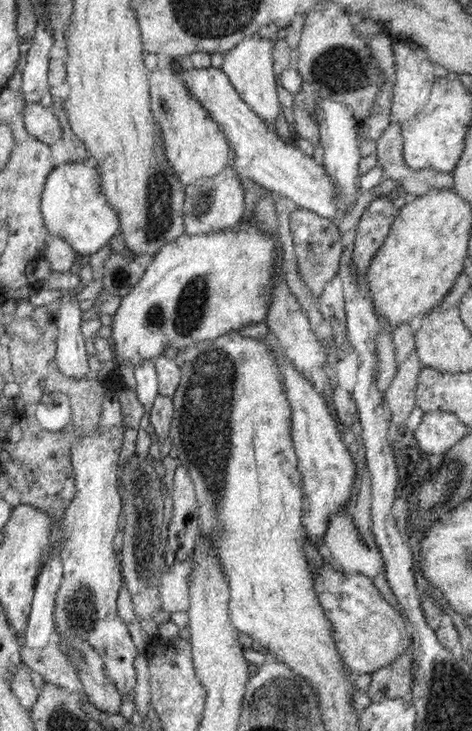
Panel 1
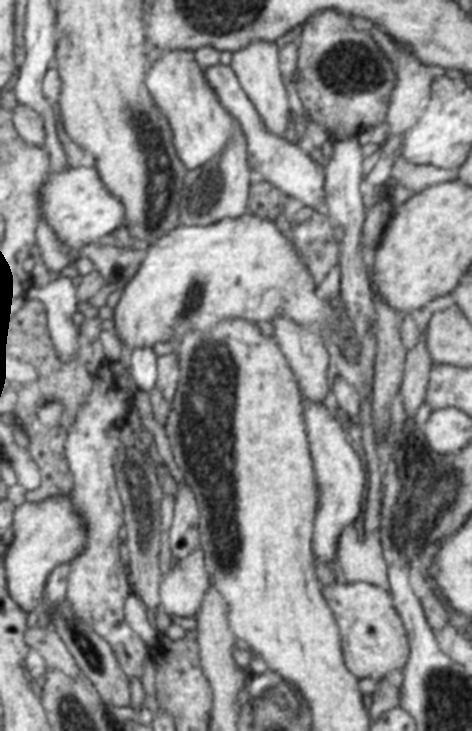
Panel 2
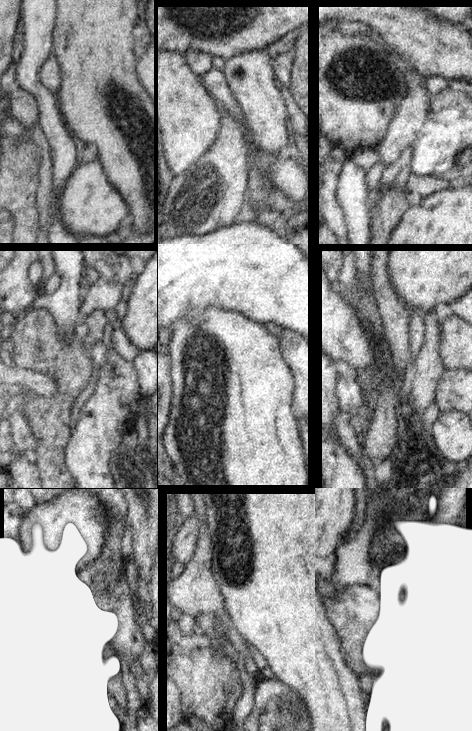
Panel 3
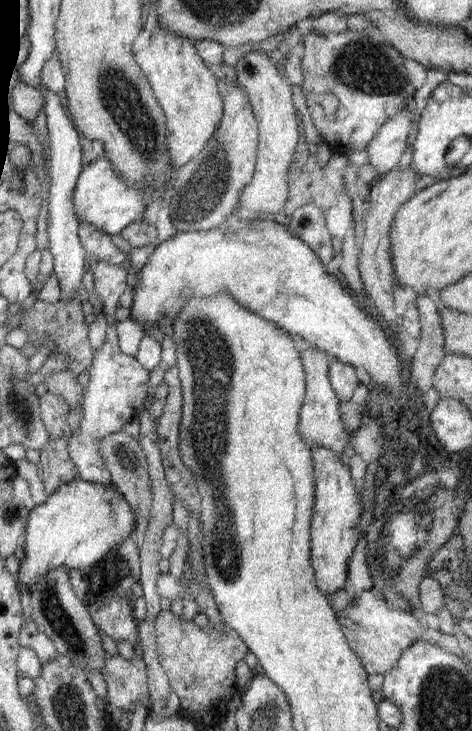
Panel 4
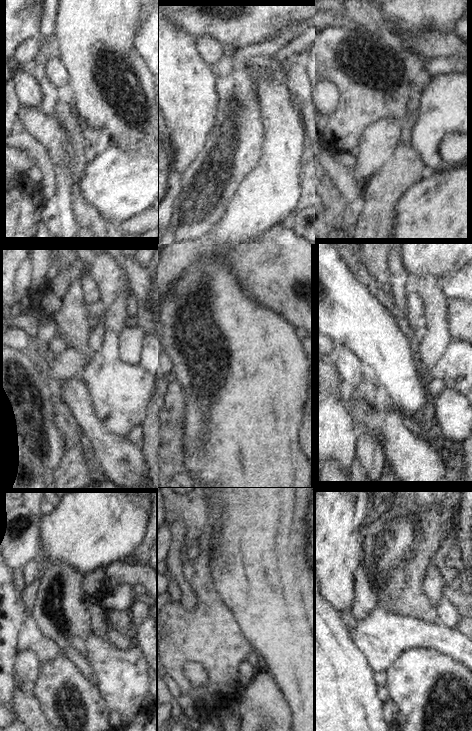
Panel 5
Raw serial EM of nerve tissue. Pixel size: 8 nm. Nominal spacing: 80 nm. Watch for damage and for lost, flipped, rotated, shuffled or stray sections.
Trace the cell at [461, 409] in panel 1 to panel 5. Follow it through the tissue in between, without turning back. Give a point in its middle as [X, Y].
[464, 368]

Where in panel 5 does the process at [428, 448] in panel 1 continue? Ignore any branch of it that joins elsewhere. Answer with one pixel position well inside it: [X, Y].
[457, 417]

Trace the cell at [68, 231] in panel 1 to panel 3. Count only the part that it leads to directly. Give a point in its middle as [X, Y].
[89, 205]

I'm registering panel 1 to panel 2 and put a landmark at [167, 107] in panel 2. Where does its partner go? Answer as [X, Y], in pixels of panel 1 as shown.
[164, 110]

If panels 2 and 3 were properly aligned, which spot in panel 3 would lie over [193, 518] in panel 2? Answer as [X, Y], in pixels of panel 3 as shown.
[204, 523]

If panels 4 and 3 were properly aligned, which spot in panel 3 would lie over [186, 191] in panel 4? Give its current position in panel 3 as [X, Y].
[179, 198]

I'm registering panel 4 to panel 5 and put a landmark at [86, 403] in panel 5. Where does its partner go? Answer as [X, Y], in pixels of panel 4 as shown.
[83, 395]

